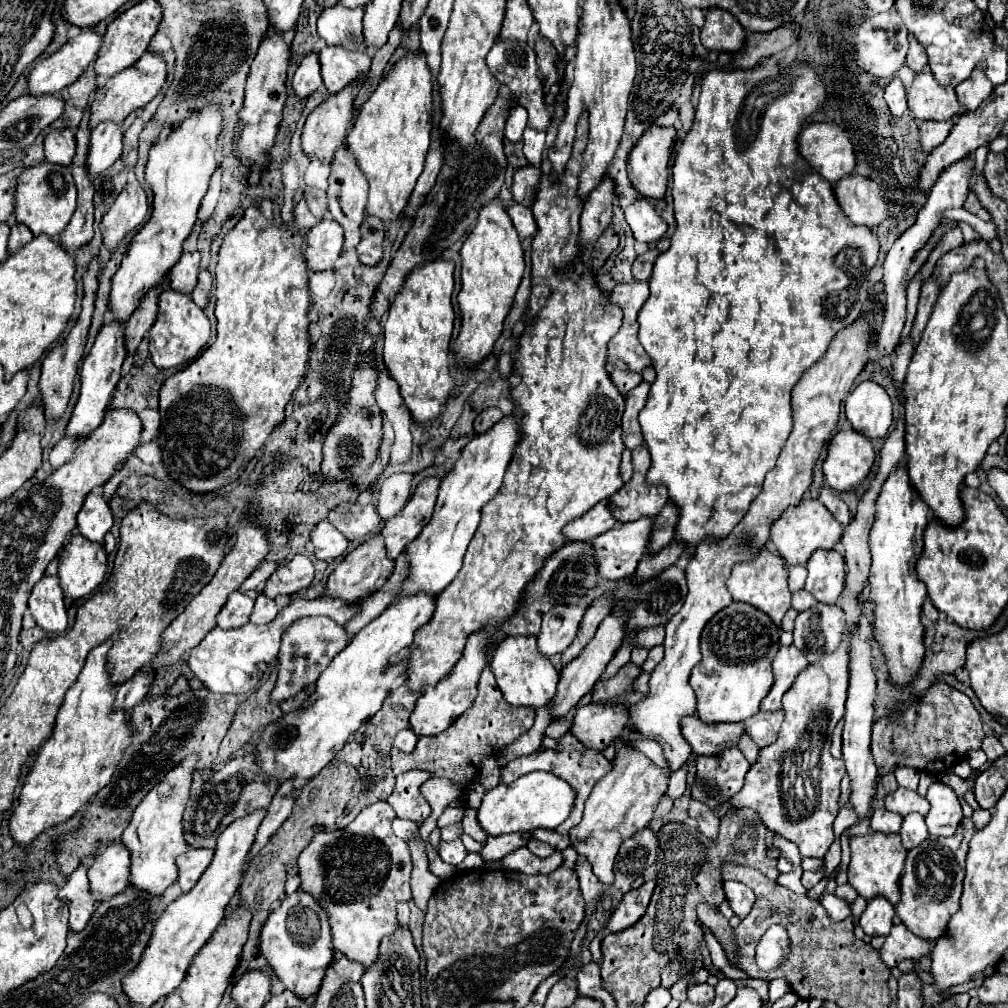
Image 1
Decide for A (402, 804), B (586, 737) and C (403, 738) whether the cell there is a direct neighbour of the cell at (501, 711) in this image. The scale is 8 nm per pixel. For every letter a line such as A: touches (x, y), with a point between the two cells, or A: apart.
A: touches (415, 769)
B: apart
C: touches (406, 751)

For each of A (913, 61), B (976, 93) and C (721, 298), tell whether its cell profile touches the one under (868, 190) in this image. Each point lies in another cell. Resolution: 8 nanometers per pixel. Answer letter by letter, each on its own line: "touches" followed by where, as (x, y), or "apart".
A: apart
B: apart
C: touches (846, 215)

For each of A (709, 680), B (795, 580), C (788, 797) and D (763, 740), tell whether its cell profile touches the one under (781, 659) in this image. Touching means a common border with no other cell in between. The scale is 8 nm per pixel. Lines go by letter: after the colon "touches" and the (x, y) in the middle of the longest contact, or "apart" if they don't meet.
A: touches (773, 678)
B: apart
C: touches (791, 686)
D: touches (769, 712)

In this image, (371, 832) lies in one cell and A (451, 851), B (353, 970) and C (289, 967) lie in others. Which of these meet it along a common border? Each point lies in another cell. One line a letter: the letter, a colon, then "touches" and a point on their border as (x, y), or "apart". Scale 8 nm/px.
A: apart
B: touches (355, 961)
C: touches (325, 911)

